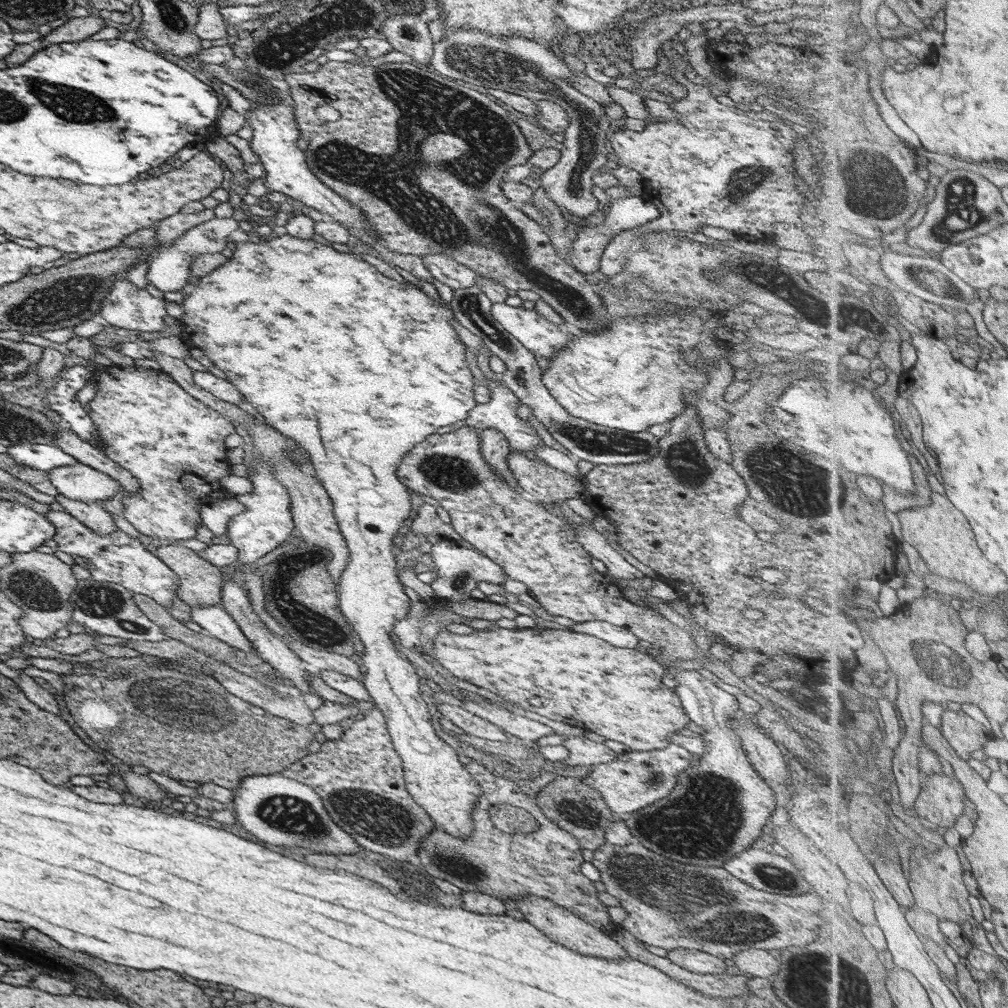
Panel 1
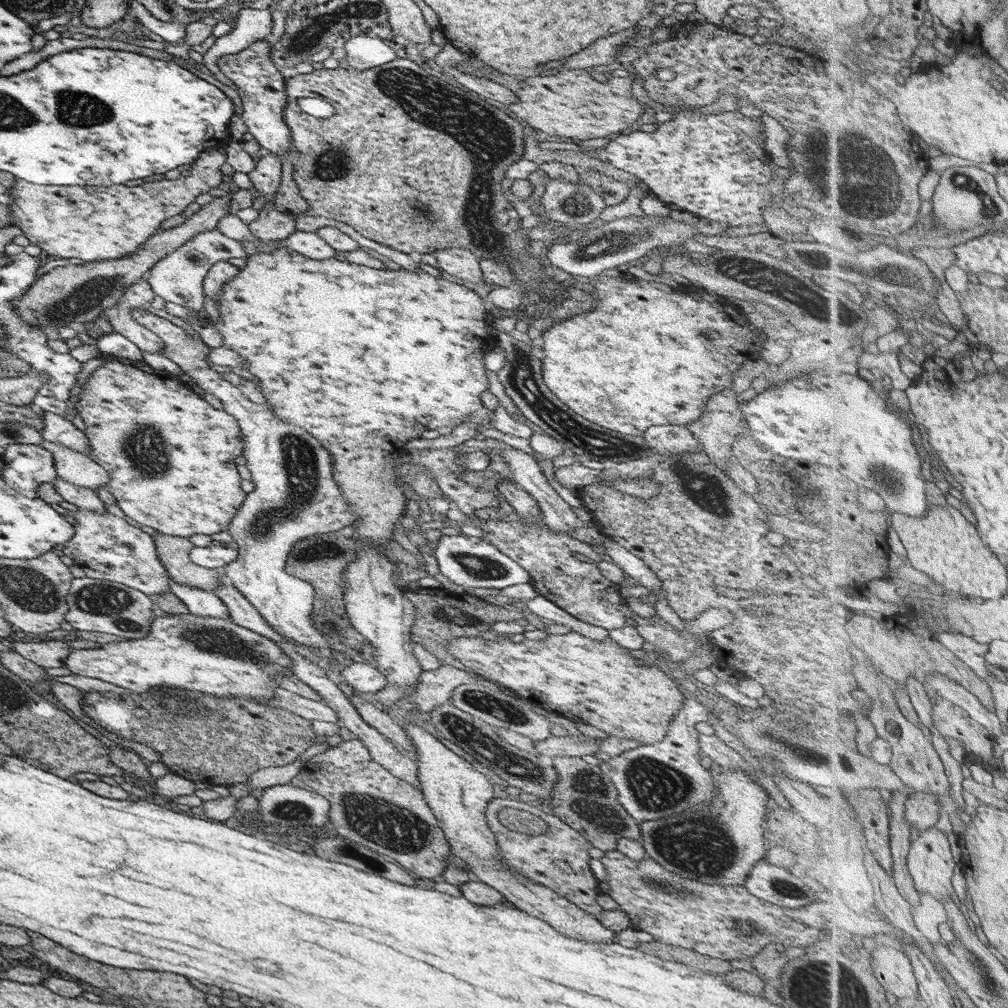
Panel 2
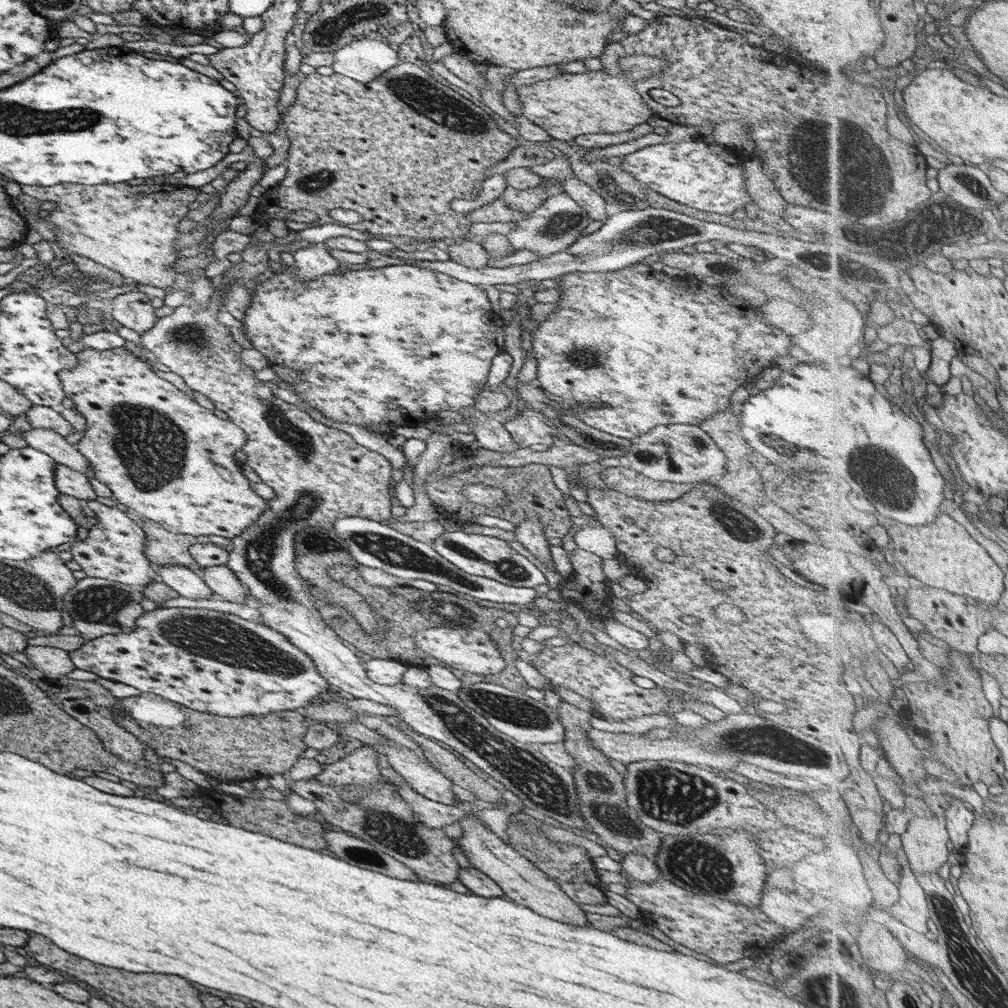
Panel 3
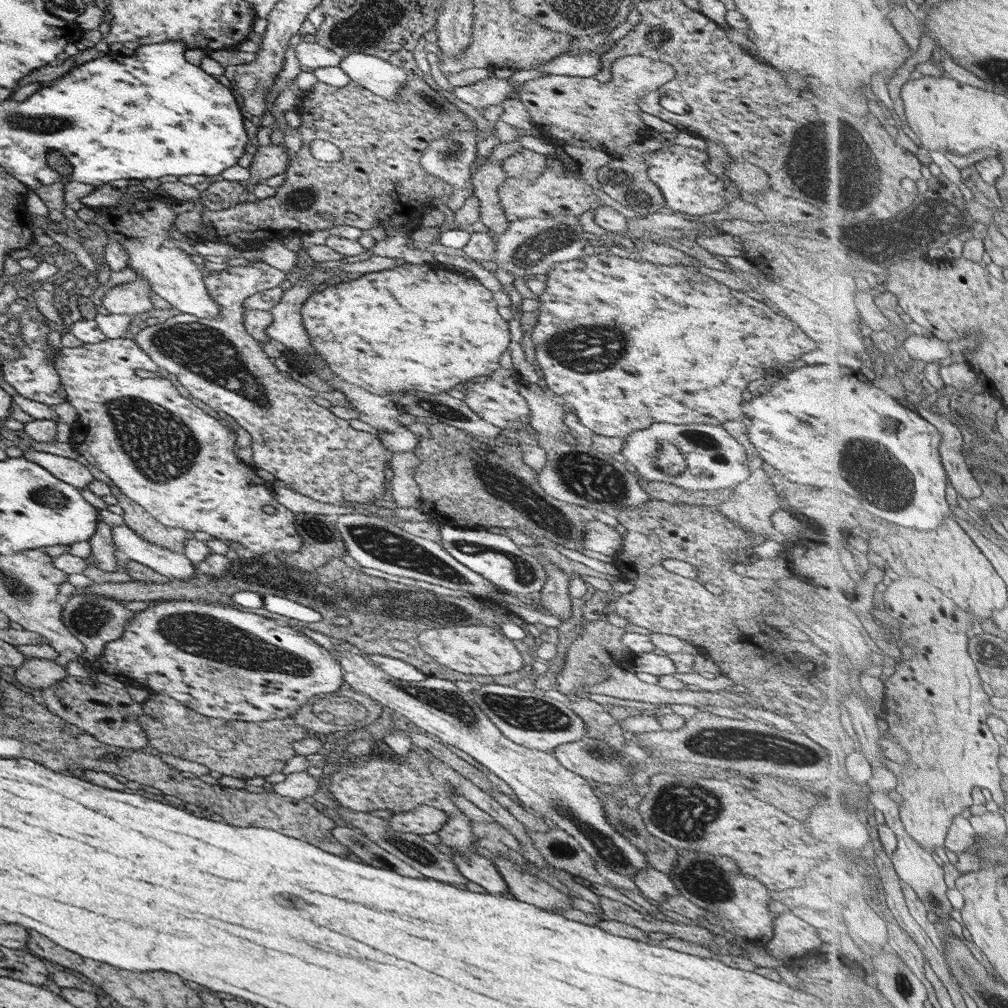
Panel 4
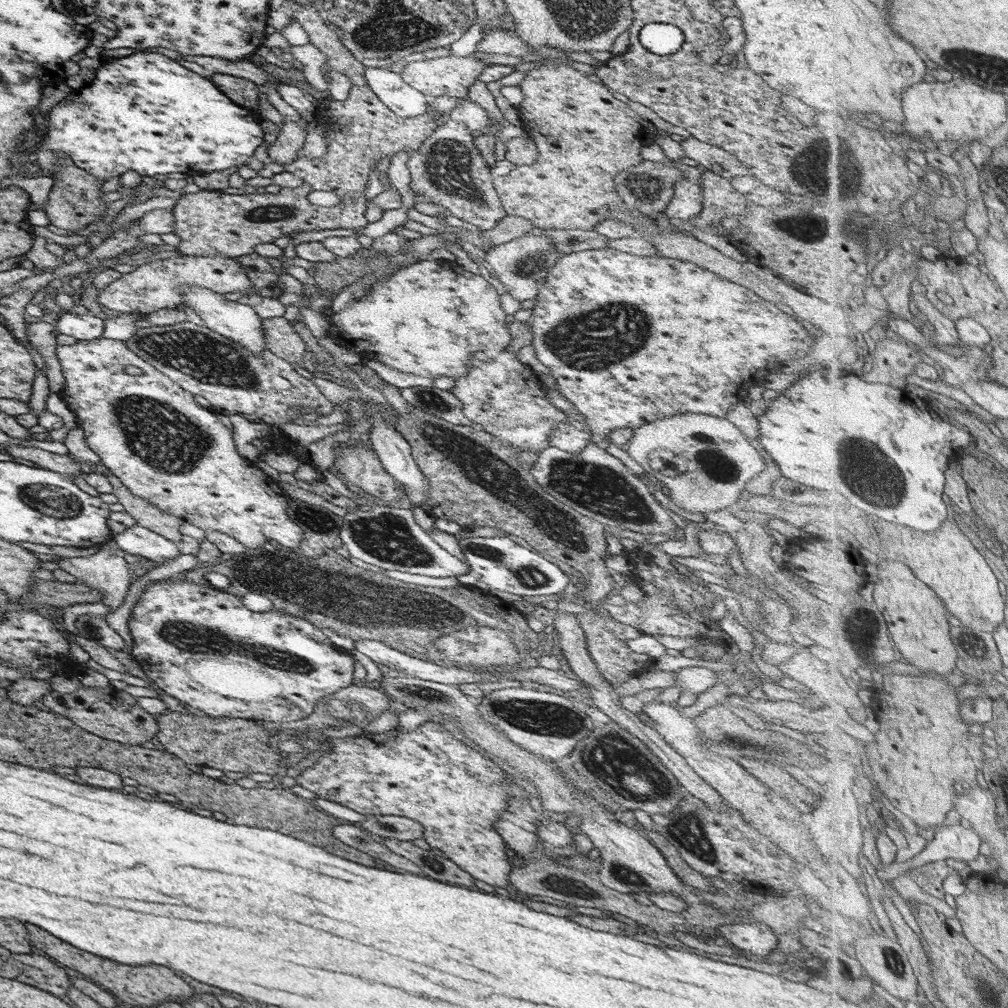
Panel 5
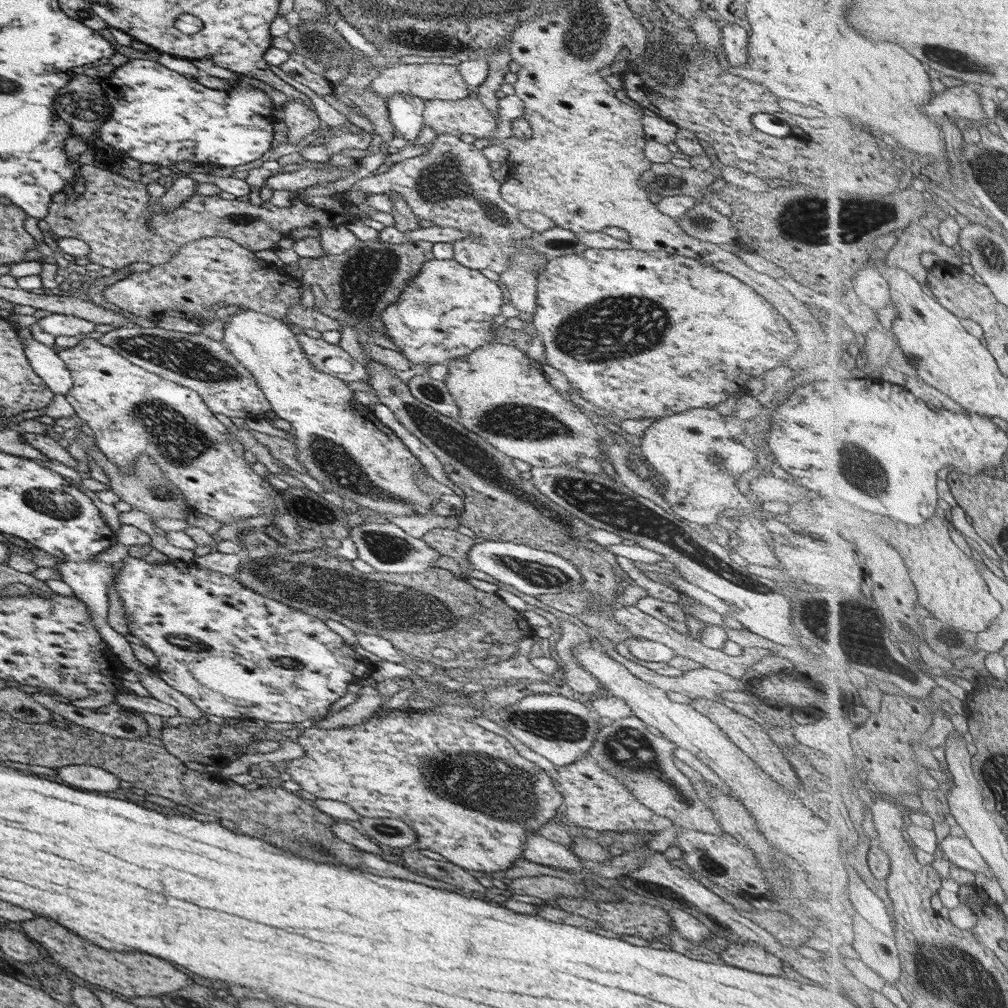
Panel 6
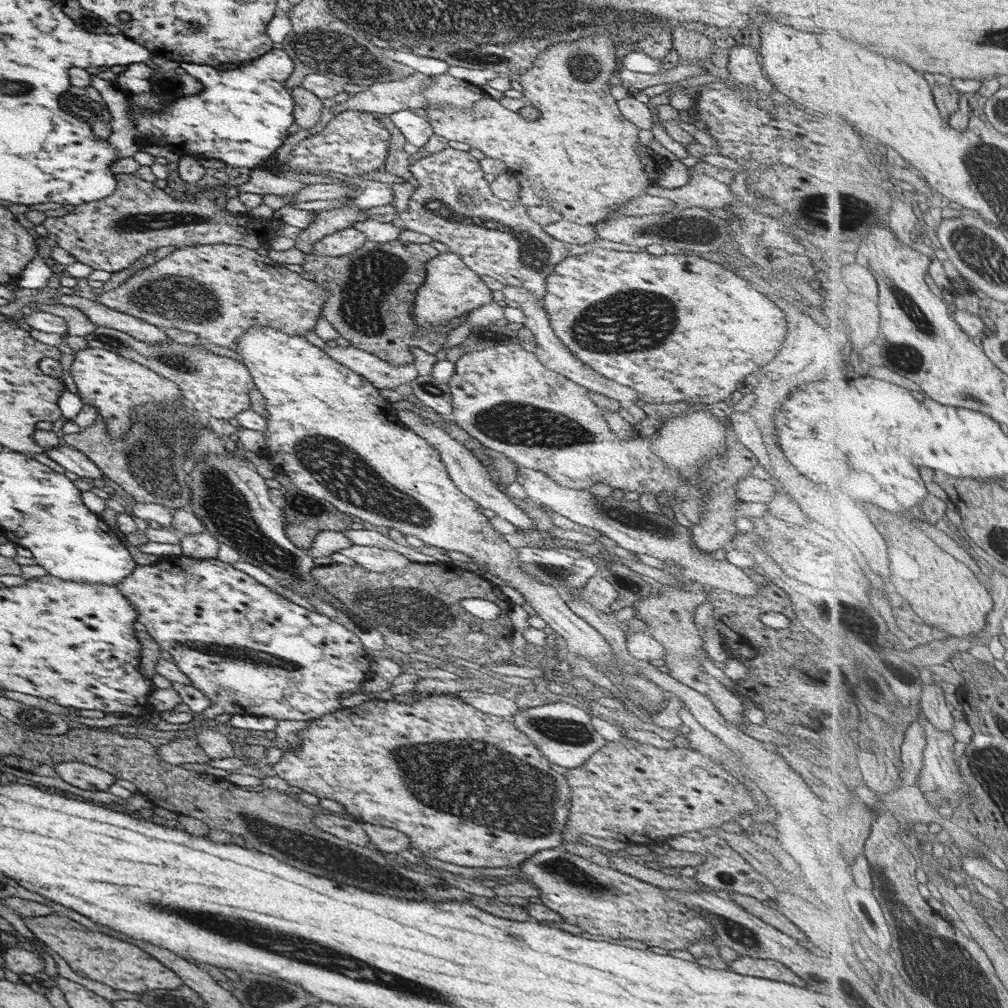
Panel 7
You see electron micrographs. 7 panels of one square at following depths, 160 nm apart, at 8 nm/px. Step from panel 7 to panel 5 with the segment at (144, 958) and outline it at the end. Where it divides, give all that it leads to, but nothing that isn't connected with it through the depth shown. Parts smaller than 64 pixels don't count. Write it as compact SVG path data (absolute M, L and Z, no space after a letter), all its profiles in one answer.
M24 923L24 927L27 940L31 946L37 948L37 950L42 950L57 963L80 972L82 976L89 977L93 983L106 989L117 1000L132 1007L157 1007L157 1005L168 1001L175 1003L177 998L190 999L195 996L195 992L187 985L187 982L177 978L169 968L161 968L161 966L153 966L153 964L149 964L149 966L115 964L115 962L109 962L105 958L97 958L97 956L85 954L83 950L73 950L73 946L69 946L69 944L65 944L65 942L53 938L53 936L43 934L43 930L37 928L37 926Z

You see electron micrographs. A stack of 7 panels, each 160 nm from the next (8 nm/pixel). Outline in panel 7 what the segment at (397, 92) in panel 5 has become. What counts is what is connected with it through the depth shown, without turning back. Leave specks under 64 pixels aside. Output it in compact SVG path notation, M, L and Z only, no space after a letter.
M408 109L392 112L389 118L393 126L404 136L406 142L417 148L425 145L433 133L428 121Z

